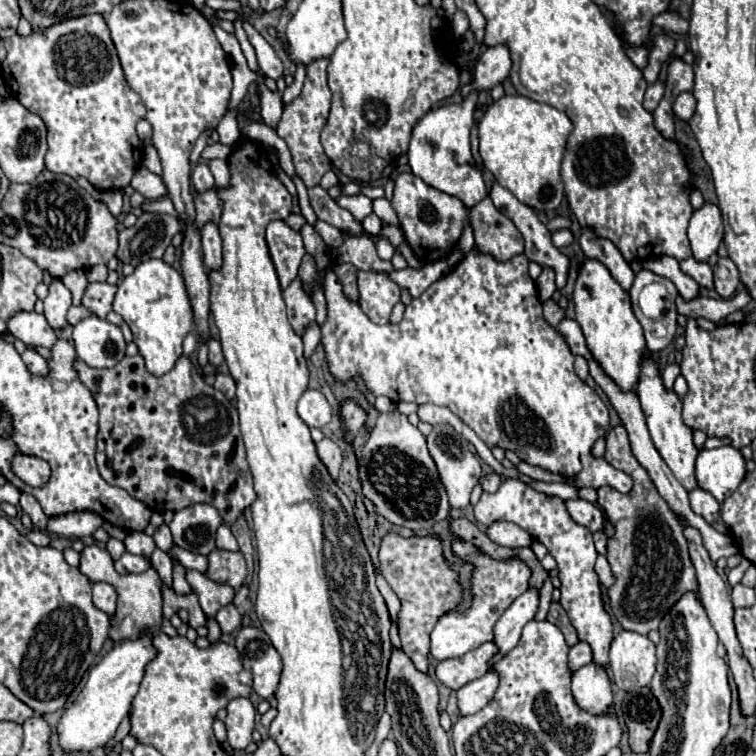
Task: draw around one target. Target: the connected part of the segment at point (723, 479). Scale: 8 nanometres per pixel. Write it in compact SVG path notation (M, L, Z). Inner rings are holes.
M733 446L701 450L695 464L695 476L699 488L711 492L721 504L745 478L745 458Z

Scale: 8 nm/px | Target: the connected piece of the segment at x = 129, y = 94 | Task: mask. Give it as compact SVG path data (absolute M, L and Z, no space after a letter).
M87 14L57 22L49 26L49 30L35 30L29 36L15 34L5 40L5 48L7 58L1 62L3 82L7 84L9 92L27 110L41 116L47 126L47 170L67 174L71 178L85 176L97 190L117 190L127 186L143 158L143 146L139 146L141 142L137 138L135 124L145 116L145 106L123 76L105 18L101 14Z

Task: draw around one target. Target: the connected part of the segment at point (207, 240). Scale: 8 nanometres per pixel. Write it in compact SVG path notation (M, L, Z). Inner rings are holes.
M205 224L205 228L201 230L201 254L203 254L203 264L205 270L219 270L223 264L221 258L221 238L219 238L219 230L215 224Z

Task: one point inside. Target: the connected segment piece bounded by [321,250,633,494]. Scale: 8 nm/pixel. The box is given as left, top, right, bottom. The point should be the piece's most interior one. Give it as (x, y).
(476, 341)

